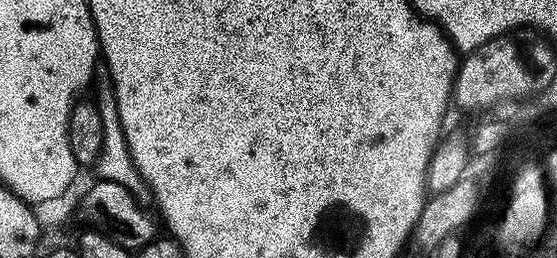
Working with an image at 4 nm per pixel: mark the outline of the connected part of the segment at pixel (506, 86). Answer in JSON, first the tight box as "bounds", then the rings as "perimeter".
{"bounds":[451,34,530,112],"perimeter":[[[506,34],[491,38],[460,61],[451,91],[454,105],[458,104],[459,107],[473,112],[476,108],[489,108],[500,100],[513,100],[516,96],[530,95],[529,68],[524,60],[526,57],[523,55],[522,45],[518,41],[517,45],[511,37],[512,35]]]}

